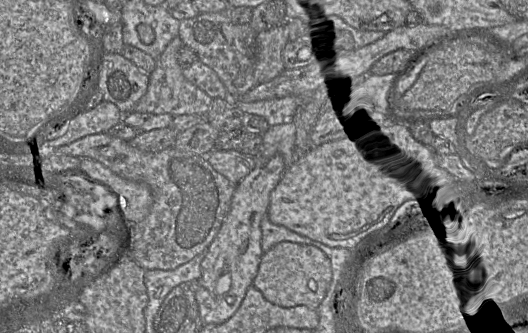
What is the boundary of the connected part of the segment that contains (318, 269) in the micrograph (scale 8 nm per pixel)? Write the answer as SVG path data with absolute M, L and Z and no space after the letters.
M283 241L263 253L253 285L268 301L278 306L305 305L317 309L327 294L332 274L331 260L321 249Z

